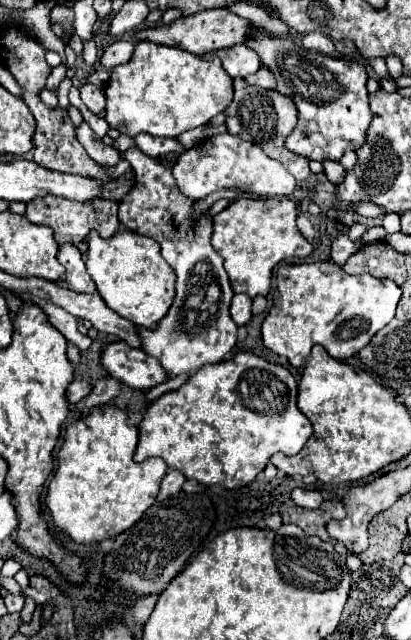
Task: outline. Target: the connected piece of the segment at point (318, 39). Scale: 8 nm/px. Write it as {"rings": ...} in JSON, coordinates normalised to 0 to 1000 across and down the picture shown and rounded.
{"rings":[[[754,50],[754,53],[745,53],[735,59],[735,69],[749,78],[769,78],[769,81],[783,81],[783,84],[813,84],[808,63],[793,53],[783,53],[783,50]]]}

